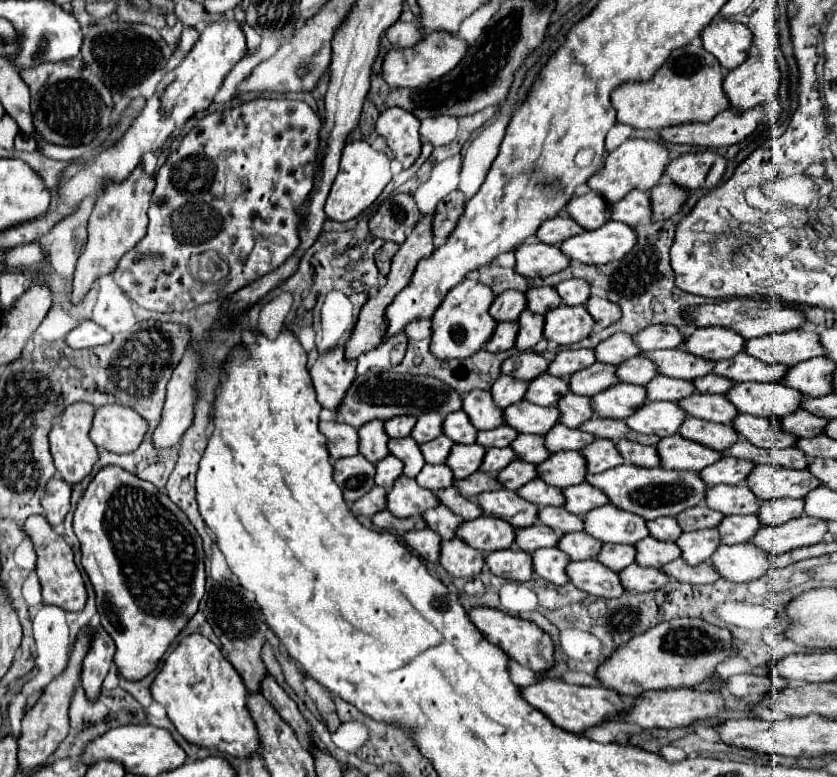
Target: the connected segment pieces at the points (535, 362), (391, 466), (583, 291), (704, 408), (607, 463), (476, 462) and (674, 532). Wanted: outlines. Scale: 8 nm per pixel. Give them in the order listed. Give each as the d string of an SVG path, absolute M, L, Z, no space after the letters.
M524 351L524 353L516 353L510 359L504 359L500 365L500 371L504 375L512 375L516 379L522 381L532 381L536 379L536 375L546 373L548 361L534 351Z
M388 455L384 457L382 461L376 463L376 475L374 475L374 483L384 487L386 491L392 489L392 483L400 477L400 471L402 471L402 463L400 459L396 459L394 455Z
M568 279L556 285L558 295L566 305L584 305L590 297L590 285L584 279Z
M692 393L690 397L684 397L676 403L686 415L712 423L732 423L732 419L738 415L738 411L732 407L732 403L728 403L728 399L724 399L724 395Z
M594 439L580 453L586 459L588 473L602 473L624 463L624 459L616 451L616 445L610 439Z
M472 443L472 445L454 445L446 465L452 469L454 479L466 479L474 471L478 471L482 459L486 455L486 447Z
M660 517L654 521L646 521L646 527L650 531L650 537L658 541L674 541L680 537L680 525L674 517Z

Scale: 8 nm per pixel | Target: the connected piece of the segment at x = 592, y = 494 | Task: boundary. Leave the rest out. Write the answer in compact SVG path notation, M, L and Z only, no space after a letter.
M580 483L580 485L572 485L562 489L562 493L566 495L566 509L574 515L586 515L590 509L596 509L600 505L608 503L608 497L602 491L596 491L596 487L592 487L590 483Z

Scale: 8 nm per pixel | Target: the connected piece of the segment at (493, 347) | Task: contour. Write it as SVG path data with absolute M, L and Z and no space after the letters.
M498 323L492 333L492 339L486 341L484 349L490 353L508 351L512 349L514 341L516 341L516 323Z

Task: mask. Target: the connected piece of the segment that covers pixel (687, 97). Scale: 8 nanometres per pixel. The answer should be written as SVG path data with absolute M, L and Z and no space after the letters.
M686 45L668 57L652 81L620 85L612 93L612 105L618 111L618 121L636 129L662 129L694 121L712 121L720 111L730 107L722 81L724 71L718 59L704 47Z

